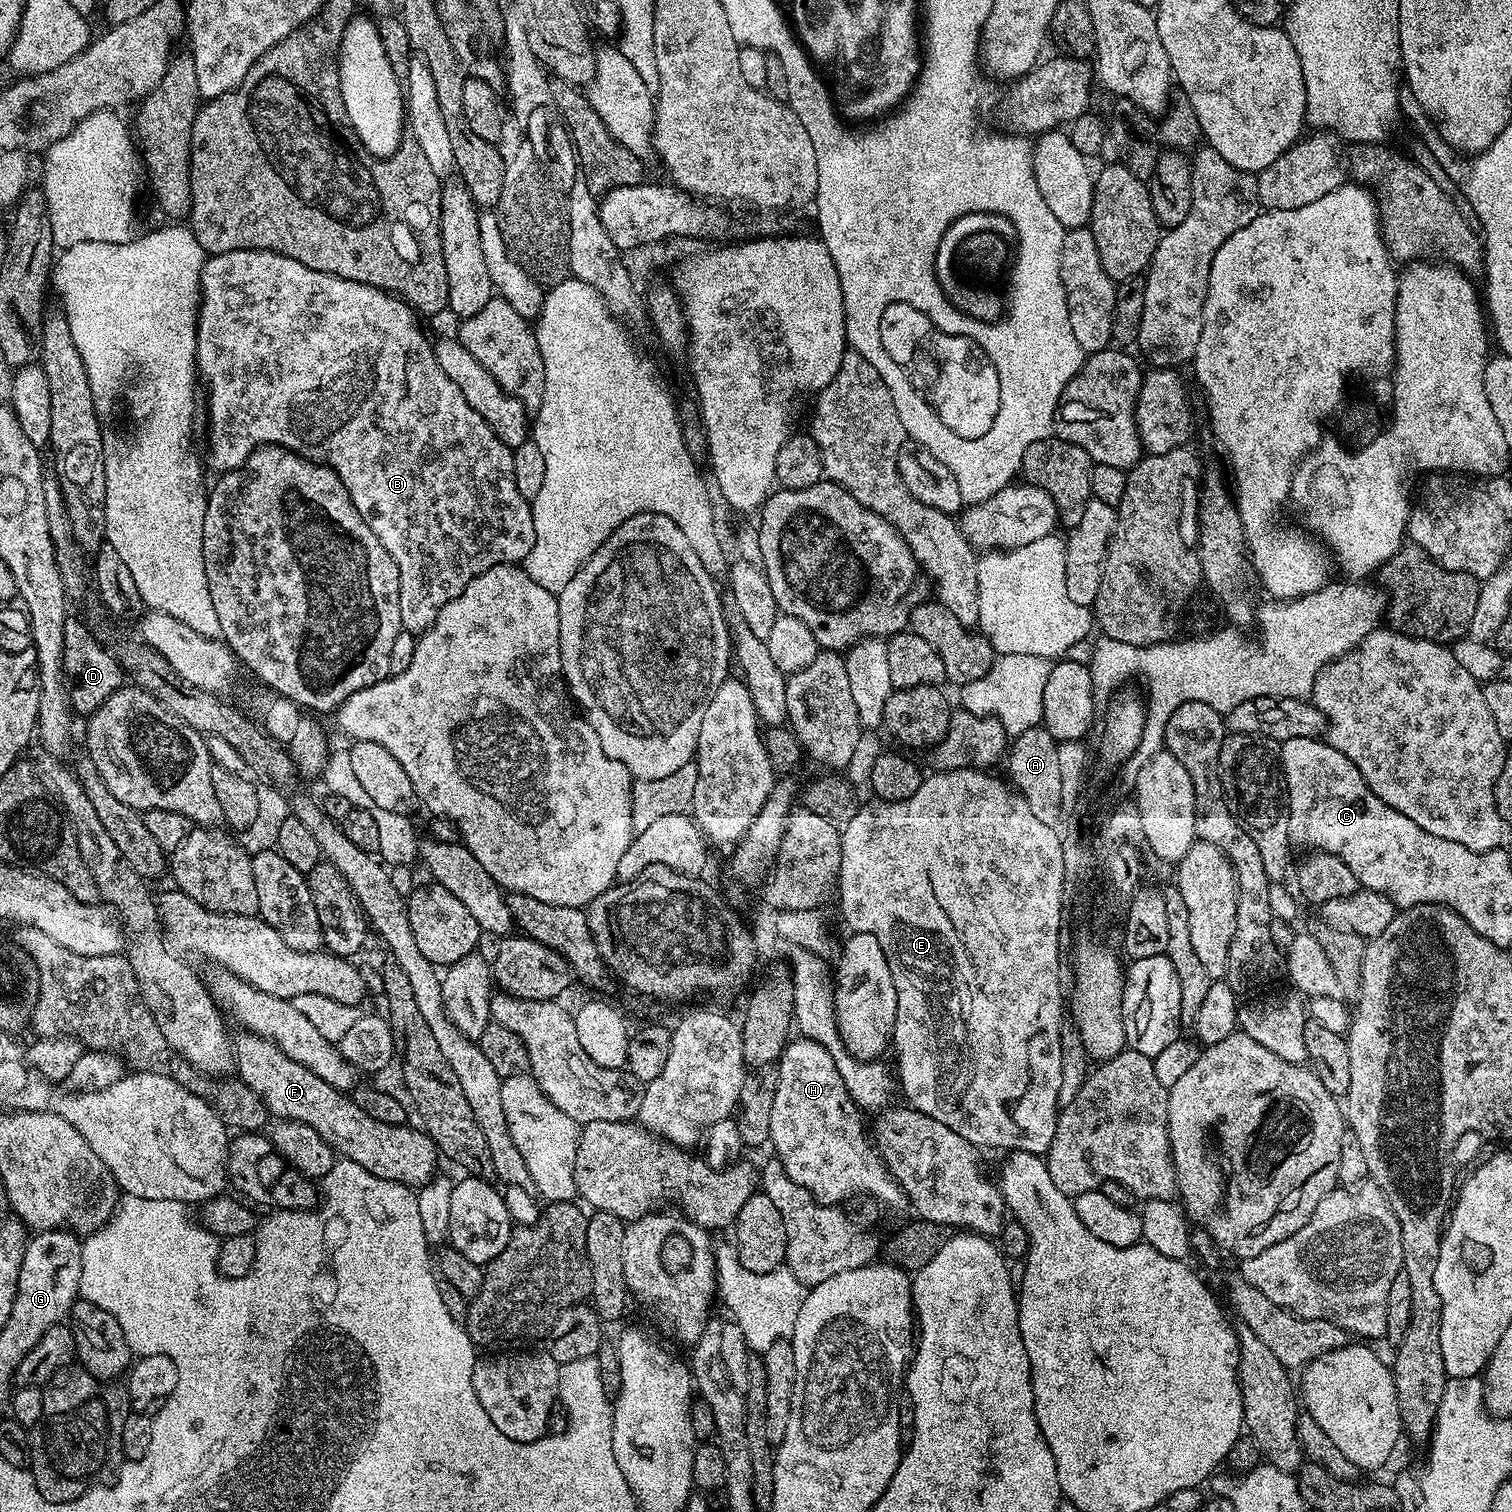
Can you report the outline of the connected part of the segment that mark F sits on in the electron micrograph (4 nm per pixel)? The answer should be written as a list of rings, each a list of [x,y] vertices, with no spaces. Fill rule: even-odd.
[[[237,1031],[232,1036],[232,1049],[236,1055],[235,1075],[268,1107],[276,1120],[306,1122],[343,1159],[358,1162],[362,1170],[383,1180],[409,1186],[427,1184],[437,1171],[438,1153],[436,1143],[428,1133],[408,1124],[378,1122],[370,1118],[362,1106],[347,1091],[322,1082],[314,1070],[306,1070],[302,1062],[288,1058],[266,1038],[253,1032]],[[436,1168],[436,1169],[435,1169]]]

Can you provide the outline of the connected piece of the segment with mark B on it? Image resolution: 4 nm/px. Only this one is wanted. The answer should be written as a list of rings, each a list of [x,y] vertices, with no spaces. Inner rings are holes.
[[[243,248],[217,256],[209,255],[204,261],[204,269],[200,275],[200,311],[196,317],[196,371],[203,387],[204,384],[208,387],[208,412],[212,415],[212,425],[208,428],[208,452],[212,455],[212,464],[217,468],[217,473],[223,474],[235,468],[241,468],[250,458],[250,454],[261,444],[276,444],[280,448],[288,448],[290,451],[304,456],[307,460],[315,460],[317,464],[326,464],[333,468],[338,474],[342,486],[346,486],[358,514],[362,514],[366,526],[370,526],[370,530],[374,530],[374,534],[378,534],[378,542],[382,542],[382,546],[386,546],[390,558],[394,558],[394,562],[398,566],[400,571],[398,606],[402,610],[400,627],[403,631],[413,634],[419,634],[428,629],[438,618],[442,606],[446,606],[446,602],[458,598],[458,594],[462,594],[462,590],[466,590],[466,586],[471,582],[473,576],[482,574],[499,564],[519,565],[526,558],[526,554],[530,554],[530,550],[534,550],[534,534],[536,533],[534,518],[532,517],[532,505],[529,500],[522,498],[522,494],[518,494],[518,482],[514,482],[513,449],[507,448],[502,442],[502,438],[498,438],[498,434],[494,434],[494,430],[490,430],[486,418],[482,418],[482,414],[478,414],[478,410],[474,410],[474,406],[470,406],[470,402],[466,402],[462,390],[458,390],[458,386],[440,369],[436,361],[436,349],[433,341],[431,339],[428,341],[427,334],[420,329],[419,319],[421,320],[421,317],[416,309],[393,293],[383,292],[381,288],[375,288],[362,282],[338,278],[334,274],[310,270],[310,266],[302,266],[302,262],[298,262],[294,258],[261,248]]]

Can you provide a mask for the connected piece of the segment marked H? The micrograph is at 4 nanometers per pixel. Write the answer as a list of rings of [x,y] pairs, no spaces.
[[[803,1038],[789,1039],[784,1052],[780,1055],[774,1071],[774,1100],[770,1113],[770,1130],[768,1139],[775,1159],[780,1161],[786,1174],[798,1186],[819,1200],[822,1204],[843,1205],[843,1200],[851,1196],[860,1196],[865,1192],[876,1200],[881,1200],[888,1208],[905,1207],[906,1197],[900,1184],[889,1173],[884,1160],[874,1143],[873,1137],[864,1129],[861,1109],[850,1098],[834,1058],[818,1042]]]

